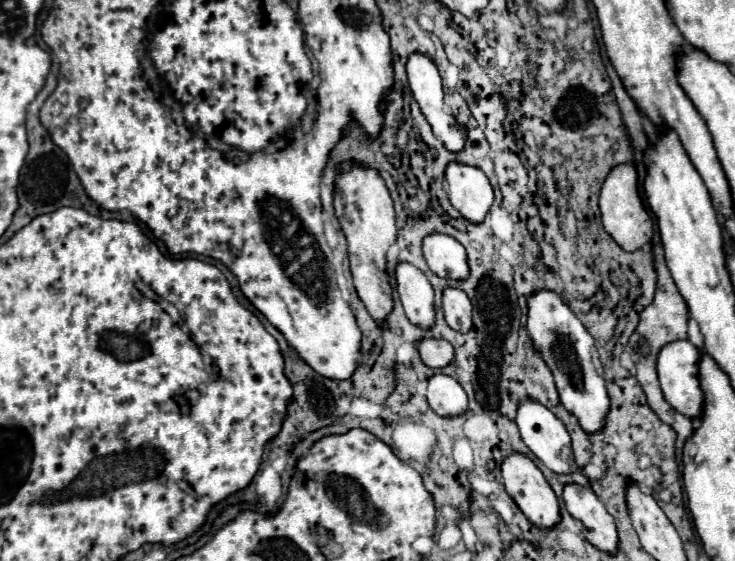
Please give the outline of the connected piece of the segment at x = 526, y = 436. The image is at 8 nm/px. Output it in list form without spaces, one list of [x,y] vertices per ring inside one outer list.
[[[526,400],[516,416],[516,424],[520,428],[520,436],[524,444],[530,448],[530,452],[552,472],[556,474],[572,474],[576,472],[576,462],[572,458],[572,446],[570,446],[570,434],[564,428],[564,424],[542,404],[536,404],[536,400]]]

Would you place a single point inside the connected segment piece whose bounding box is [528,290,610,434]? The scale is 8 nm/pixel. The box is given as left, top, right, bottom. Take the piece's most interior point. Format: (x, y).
(567, 348)

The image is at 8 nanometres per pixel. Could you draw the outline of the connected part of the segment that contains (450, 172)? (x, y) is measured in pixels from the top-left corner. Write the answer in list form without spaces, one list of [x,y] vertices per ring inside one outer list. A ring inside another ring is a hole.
[[[448,164],[446,182],[450,202],[462,218],[474,224],[484,222],[484,216],[494,202],[494,192],[486,174],[474,166]]]

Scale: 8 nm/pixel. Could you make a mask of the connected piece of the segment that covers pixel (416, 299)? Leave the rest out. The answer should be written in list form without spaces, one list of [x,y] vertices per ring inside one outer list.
[[[398,264],[396,268],[398,296],[408,320],[418,328],[432,328],[436,322],[434,292],[428,278],[412,264]]]

